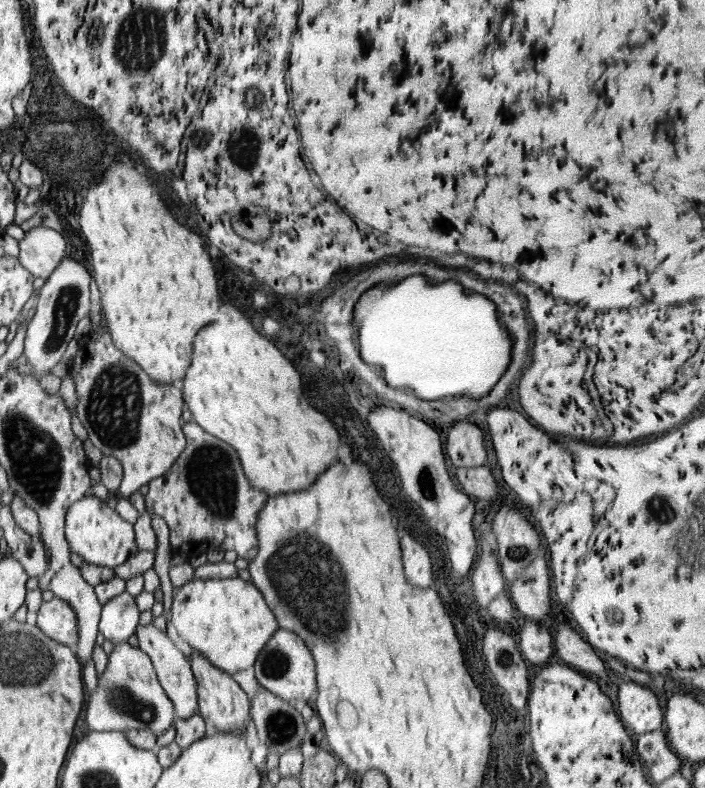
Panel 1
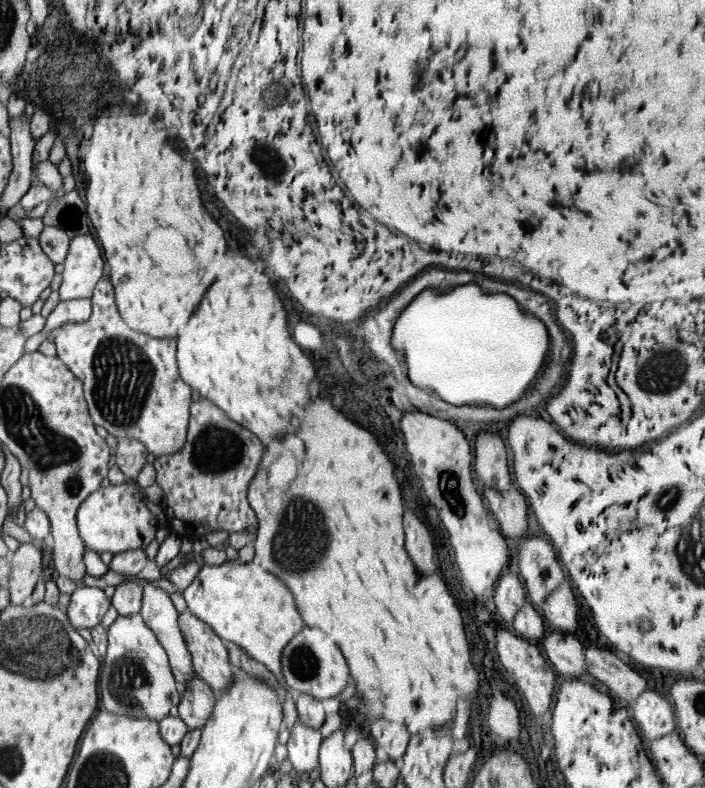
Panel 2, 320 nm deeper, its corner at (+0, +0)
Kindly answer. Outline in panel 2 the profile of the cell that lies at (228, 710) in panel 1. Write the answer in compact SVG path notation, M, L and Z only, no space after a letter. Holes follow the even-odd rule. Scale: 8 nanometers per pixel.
M188 608L179 614L179 627L190 651L196 676L206 681L219 696L233 681L235 673L224 641Z

